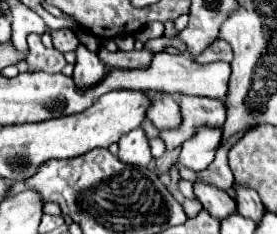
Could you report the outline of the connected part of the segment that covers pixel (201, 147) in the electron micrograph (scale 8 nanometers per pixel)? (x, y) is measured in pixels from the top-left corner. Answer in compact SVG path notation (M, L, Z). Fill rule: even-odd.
M203 127L203 131L197 131L197 135L193 139L183 143L179 159L169 167L171 183L169 183L167 189L171 191L171 195L175 195L177 183L181 181L179 169L181 167L187 167L187 169L193 169L193 171L207 169L209 163L215 157L219 143L221 143L221 129L209 129L209 127Z

